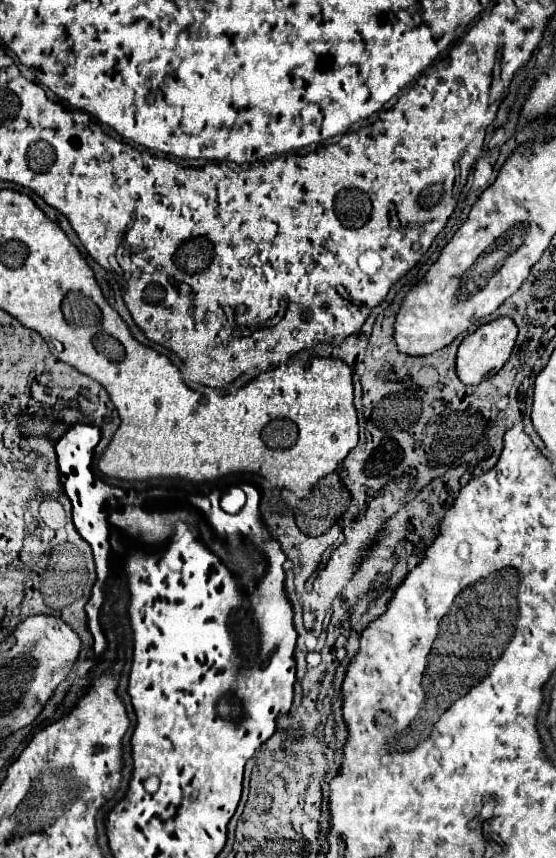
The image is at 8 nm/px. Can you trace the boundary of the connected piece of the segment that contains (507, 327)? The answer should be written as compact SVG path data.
M499 317L481 325L473 335L467 335L457 351L457 375L465 385L479 385L481 381L495 375L509 359L517 339L517 325L509 317Z

